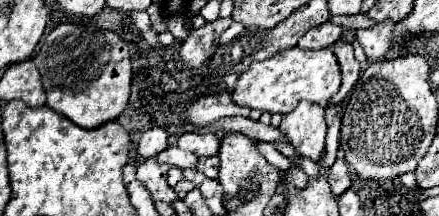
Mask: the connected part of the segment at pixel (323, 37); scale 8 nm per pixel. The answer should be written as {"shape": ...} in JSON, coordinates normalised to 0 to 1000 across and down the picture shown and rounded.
{"shape":[[[740,102],[736,120],[708,130],[686,185],[681,185],[681,222],[713,222],[713,231],[731,231],[754,213],[763,185],[772,176],[772,120],[759,102]]]}

